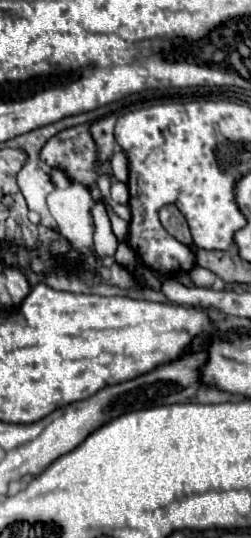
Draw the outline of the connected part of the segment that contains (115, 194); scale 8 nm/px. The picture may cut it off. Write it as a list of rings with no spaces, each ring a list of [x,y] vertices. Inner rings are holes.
[[[112,182],[110,198],[118,204],[128,204],[128,186],[122,184],[122,182]]]

